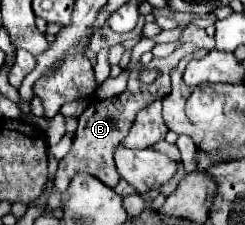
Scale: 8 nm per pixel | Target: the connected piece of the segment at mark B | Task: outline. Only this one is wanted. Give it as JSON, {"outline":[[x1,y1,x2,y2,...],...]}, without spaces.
{"outline":[[190,24,190,26,186,26,186,30,182,34,182,44,168,58,160,58,160,60,154,58,150,62,150,68,152,70,156,68,160,72,158,78,152,84,142,84,140,82,140,70,144,70,142,64,138,64,138,66,128,64,128,68,130,68,128,88,120,96,114,96,110,100,92,100,92,104,78,118,78,130,76,130,74,144,70,148,70,152,58,164,58,172,56,172,56,180,54,180,54,186,56,186,58,192,64,192,68,188,68,182,72,180,72,176,76,172,88,172,88,174,96,176,98,180,102,180,110,188,114,188,120,182,120,174,116,172,114,158,112,158,114,148,124,140,124,136,128,136,128,130,130,130,138,110,144,108,146,104,154,102,156,98,164,98,170,92,170,70,176,68,178,60,182,60,186,54,190,54,198,48,212,50,214,48,214,38,208,38,202,28,196,28,196,26]]}

